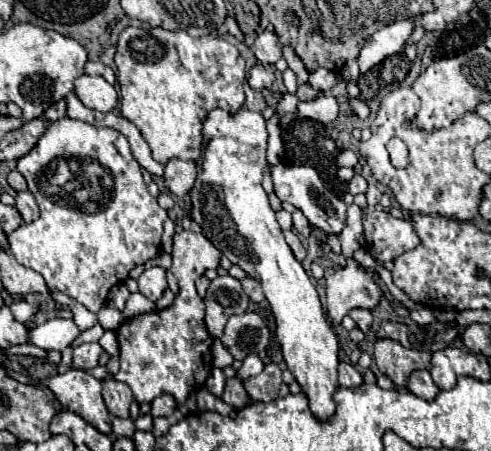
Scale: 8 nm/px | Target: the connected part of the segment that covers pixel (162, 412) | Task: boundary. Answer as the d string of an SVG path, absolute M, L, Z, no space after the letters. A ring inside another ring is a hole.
M162 394L162 396L158 396L156 400L152 400L152 412L150 412L150 414L152 414L154 418L158 418L158 416L170 416L174 410L176 410L174 398L168 396L168 394Z

